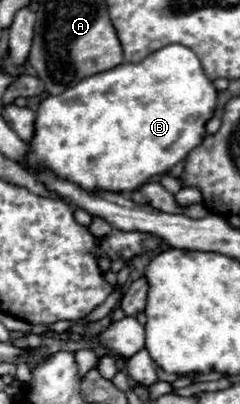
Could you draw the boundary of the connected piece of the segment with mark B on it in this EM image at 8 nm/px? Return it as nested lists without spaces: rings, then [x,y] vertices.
[[[168,44],[146,56],[140,64],[124,62],[112,70],[84,78],[58,96],[44,98],[36,112],[36,136],[30,142],[26,162],[50,168],[58,178],[74,182],[84,190],[132,192],[152,176],[168,172],[202,142],[206,122],[214,116],[216,96],[218,92],[212,80],[204,76],[198,56],[182,44]]]

